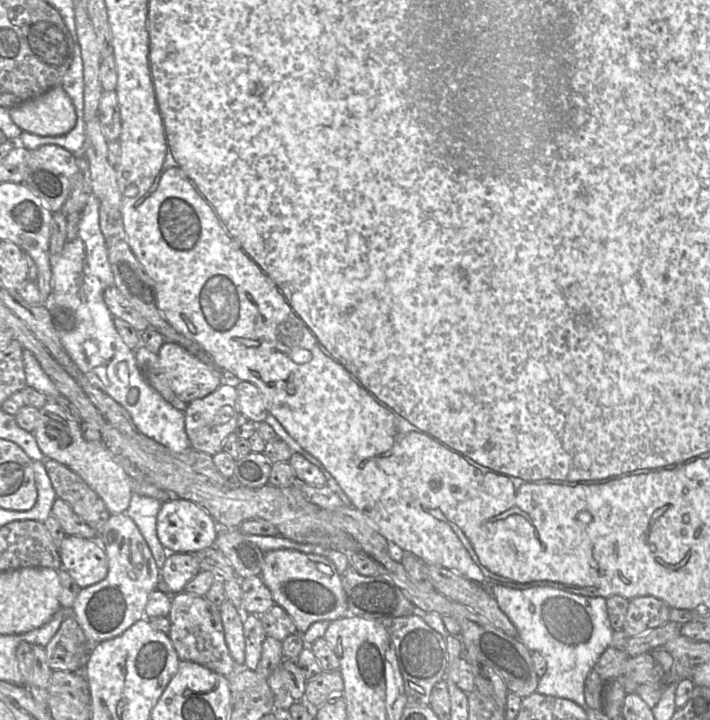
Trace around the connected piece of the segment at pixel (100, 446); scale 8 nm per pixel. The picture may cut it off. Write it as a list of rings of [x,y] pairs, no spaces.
[[[50,401],[39,410],[34,435],[44,458],[55,460],[78,474],[103,500],[111,515],[126,512],[132,497],[132,479],[114,459],[103,441],[89,442],[84,439],[80,422],[57,402]]]

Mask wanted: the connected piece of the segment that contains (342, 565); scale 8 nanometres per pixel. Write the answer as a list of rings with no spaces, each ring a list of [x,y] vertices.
[[[328,550],[326,557],[335,565],[346,594],[348,614],[364,619],[386,619],[410,616],[415,605],[388,576],[363,576],[351,565],[347,554],[338,550]]]

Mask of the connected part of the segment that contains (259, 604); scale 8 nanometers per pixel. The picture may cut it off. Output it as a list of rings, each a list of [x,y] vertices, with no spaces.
[[[251,576],[240,580],[242,590],[240,613],[261,615],[268,611],[275,602],[268,587],[260,576]]]

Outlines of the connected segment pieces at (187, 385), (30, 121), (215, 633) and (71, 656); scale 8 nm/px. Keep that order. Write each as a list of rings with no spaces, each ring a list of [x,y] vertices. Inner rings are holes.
[[[165,341],[158,356],[172,390],[177,397],[187,404],[214,392],[224,381],[234,381],[232,377],[213,364],[208,364],[183,346],[172,341]]]
[[[61,85],[11,108],[10,115],[22,131],[41,136],[67,134],[77,120],[73,102]]]
[[[180,592],[171,596],[169,613],[169,638],[181,661],[191,661],[204,666],[218,674],[228,676],[236,672],[242,665],[238,665],[230,655],[225,642],[224,628],[219,608],[206,597]]]
[[[67,612],[59,629],[44,647],[52,671],[83,672],[91,644],[71,612]]]

